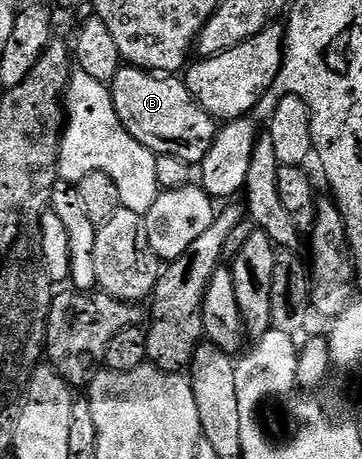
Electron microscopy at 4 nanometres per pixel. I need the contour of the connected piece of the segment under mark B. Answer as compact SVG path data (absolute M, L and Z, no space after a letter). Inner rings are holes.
M125 65L110 83L114 108L130 136L153 154L174 156L189 164L199 164L211 152L218 122L194 100L179 77L161 76Z

